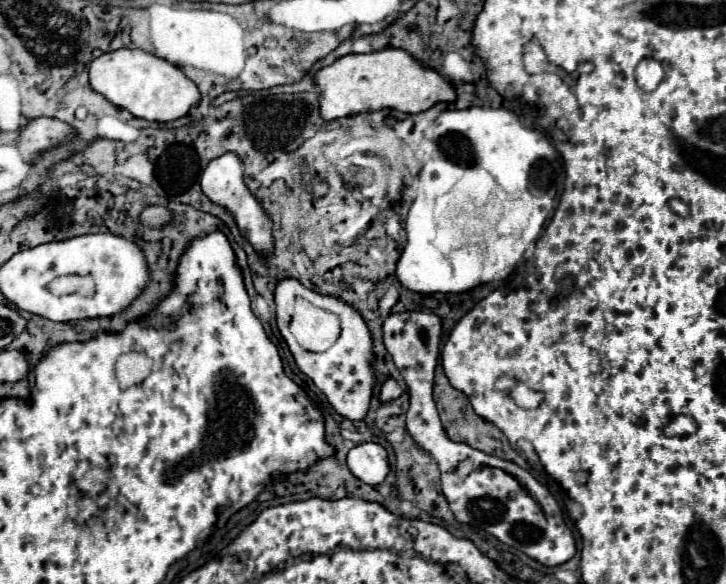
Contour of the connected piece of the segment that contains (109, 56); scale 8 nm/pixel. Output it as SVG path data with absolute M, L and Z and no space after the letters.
M118 49L112 53L102 53L90 65L90 85L112 105L130 111L134 117L156 123L170 123L186 117L188 111L202 99L196 83L188 79L180 67L170 65L168 61L162 61L160 57L142 49Z

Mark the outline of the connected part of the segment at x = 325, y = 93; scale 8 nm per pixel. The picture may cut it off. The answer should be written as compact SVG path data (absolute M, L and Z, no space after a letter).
M382 49L364 55L346 55L334 61L330 67L320 69L316 75L320 87L320 113L326 121L356 115L362 111L398 109L402 113L420 113L434 103L456 101L456 89L436 69L426 67L414 55L404 49Z

